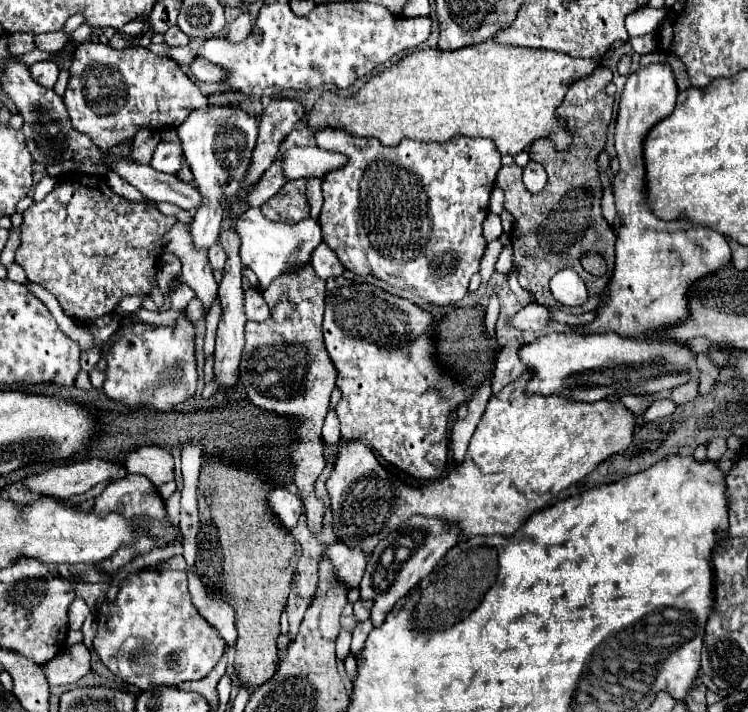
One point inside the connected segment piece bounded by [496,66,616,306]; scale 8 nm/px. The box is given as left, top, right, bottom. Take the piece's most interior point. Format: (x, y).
(552, 229)

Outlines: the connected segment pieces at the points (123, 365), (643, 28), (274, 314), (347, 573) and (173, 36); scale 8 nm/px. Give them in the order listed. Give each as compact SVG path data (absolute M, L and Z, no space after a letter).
M128 316L122 318L124 334L120 342L106 354L106 382L104 392L112 402L120 402L128 408L148 406L158 412L172 412L180 402L196 392L198 372L194 364L194 324L184 316L176 328L128 324Z
M644 6L626 18L626 30L630 36L644 36L648 32L656 32L658 24L662 24L664 16L666 16L664 8L654 10L650 6Z
M282 294L282 296L278 298L278 302L270 308L270 318L272 318L274 322L290 320L294 314L296 314L296 306L286 298L286 294Z
M336 542L326 548L326 558L330 560L338 582L342 582L348 590L358 588L366 568L366 554L360 548L350 550L346 544Z
M172 26L172 28L164 34L164 40L166 40L166 44L172 46L172 48L176 48L176 46L186 46L186 44L190 42L190 38L188 38L178 26Z

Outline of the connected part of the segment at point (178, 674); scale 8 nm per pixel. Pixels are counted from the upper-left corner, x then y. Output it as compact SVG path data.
M146 570L142 574L132 576L118 592L116 602L108 604L104 602L96 614L96 638L94 638L94 650L100 656L102 664L116 676L120 676L124 682L138 686L140 690L146 690L148 686L170 686L180 684L186 680L202 680L222 658L226 642L218 636L218 632L198 614L194 608L190 594L188 594L188 582L186 572L174 572L174 570Z

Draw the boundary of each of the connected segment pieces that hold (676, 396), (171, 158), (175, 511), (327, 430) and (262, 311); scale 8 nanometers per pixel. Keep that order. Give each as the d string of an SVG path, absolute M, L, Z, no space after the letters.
M688 382L688 384L678 386L678 388L674 390L672 400L674 400L676 404L684 404L684 402L694 400L696 396L698 396L698 382Z
M160 142L154 150L150 166L158 172L168 172L176 174L178 168L182 168L182 150L176 148L176 144L170 142Z
M178 492L170 500L166 500L166 512L168 512L172 524L178 528L178 524L180 524L180 494Z
M334 388L332 392L332 400L330 400L330 410L326 414L324 426L322 426L322 438L326 444L338 444L340 442L340 422L336 416L336 402L340 402L340 390Z
M250 288L244 294L244 310L246 310L248 320L264 322L268 318L268 304L264 302L264 298L258 294L256 288Z

